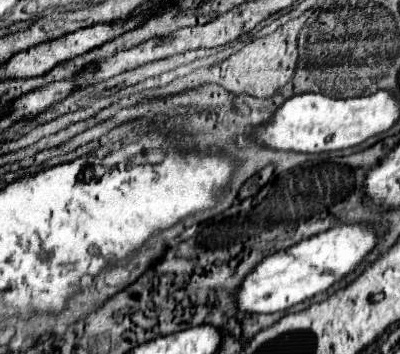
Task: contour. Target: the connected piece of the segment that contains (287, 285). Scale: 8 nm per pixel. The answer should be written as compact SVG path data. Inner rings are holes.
M338 224L330 230L306 238L286 252L266 256L254 266L250 274L244 276L236 290L236 308L246 314L268 314L282 312L298 302L304 302L318 292L326 292L336 280L352 272L364 256L376 246L382 236L382 228L362 226L362 224Z

